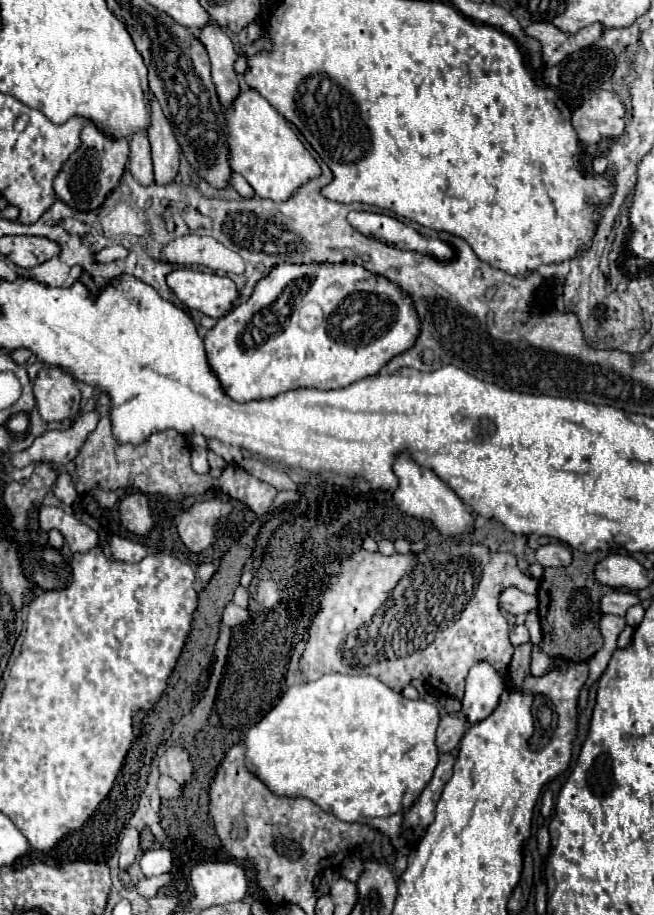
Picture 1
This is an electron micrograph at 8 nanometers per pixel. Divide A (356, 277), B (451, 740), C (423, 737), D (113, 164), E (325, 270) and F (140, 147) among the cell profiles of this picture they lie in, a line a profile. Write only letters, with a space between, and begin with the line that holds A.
A E
B
C
D
F

